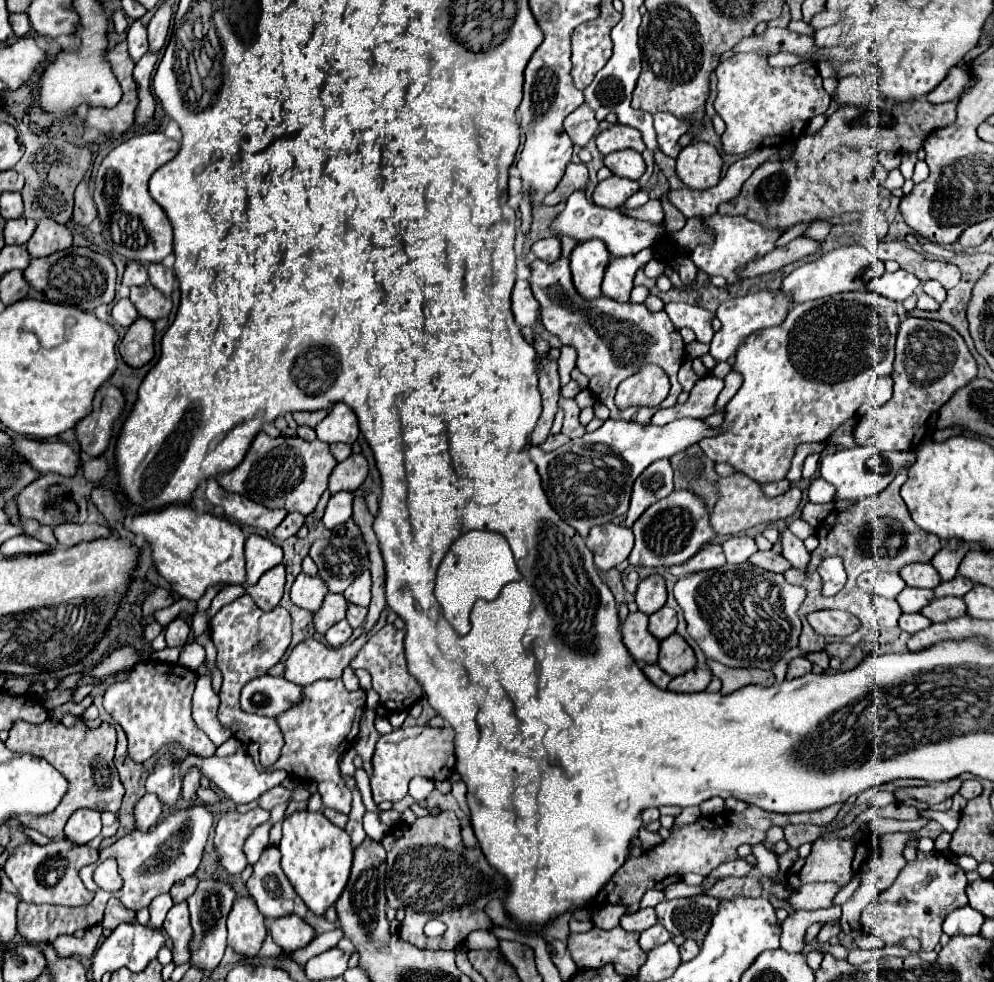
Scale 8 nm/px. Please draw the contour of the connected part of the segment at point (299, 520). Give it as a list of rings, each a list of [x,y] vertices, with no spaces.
[[[292,512],[288,514],[282,524],[274,530],[274,538],[280,538],[280,540],[286,540],[290,536],[294,536],[300,528],[304,526],[304,516],[300,512]]]

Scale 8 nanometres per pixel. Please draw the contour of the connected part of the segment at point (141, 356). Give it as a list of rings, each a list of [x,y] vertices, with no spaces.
[[[138,318],[118,344],[120,356],[132,368],[142,368],[154,358],[154,324],[148,318]]]

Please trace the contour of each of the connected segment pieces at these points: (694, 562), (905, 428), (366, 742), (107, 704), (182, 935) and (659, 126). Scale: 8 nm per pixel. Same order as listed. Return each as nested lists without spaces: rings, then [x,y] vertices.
[[[708,544],[696,556],[692,556],[686,564],[682,564],[682,566],[670,566],[670,574],[674,574],[674,576],[680,578],[684,574],[720,568],[724,562],[726,562],[726,558],[724,558],[722,546],[720,544]]]
[[[908,316],[902,324],[900,324],[900,332],[898,332],[898,340],[896,340],[896,360],[894,360],[894,396],[882,404],[880,408],[872,408],[870,412],[866,412],[860,422],[854,426],[854,442],[856,444],[876,444],[876,448],[880,450],[910,450],[916,448],[924,436],[926,436],[926,420],[930,418],[932,412],[940,410],[956,390],[960,390],[962,386],[966,386],[972,378],[976,378],[976,360],[972,358],[972,354],[968,352],[962,336],[948,326],[946,322],[938,322],[938,320],[922,320],[922,318],[912,318]]]
[[[366,708],[364,716],[362,716],[362,722],[360,722],[360,734],[358,734],[356,742],[354,742],[354,748],[362,756],[364,770],[368,774],[372,772],[370,760],[372,760],[372,754],[374,754],[374,746],[376,746],[376,742],[380,738],[380,734],[378,734],[378,730],[374,726],[374,720],[376,720],[376,712],[370,710],[370,708]]]
[[[144,660],[138,662],[124,682],[112,682],[104,694],[104,710],[122,726],[128,736],[128,754],[142,764],[158,750],[172,746],[172,742],[190,750],[196,756],[214,756],[216,746],[196,728],[192,720],[192,688],[196,672],[168,662]]]
[[[180,902],[174,904],[164,920],[164,930],[174,942],[174,964],[188,962],[188,940],[192,938],[192,926],[190,926],[190,914],[188,904]]]
[[[656,112],[656,114],[654,114],[654,128],[656,128],[656,134],[658,134],[660,150],[662,150],[666,156],[676,158],[676,156],[680,154],[680,150],[682,150],[682,146],[678,144],[680,136],[690,130],[688,120],[676,118],[676,116],[670,114],[670,112]]]

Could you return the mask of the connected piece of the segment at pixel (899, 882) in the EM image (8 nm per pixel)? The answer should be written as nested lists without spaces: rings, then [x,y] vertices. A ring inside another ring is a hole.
[[[918,852],[916,860],[906,862],[894,884],[864,908],[862,924],[870,934],[882,938],[886,946],[898,946],[904,938],[916,936],[922,942],[922,950],[934,950],[942,936],[944,916],[968,904],[966,886],[964,870],[952,864],[942,852]],[[900,900],[904,900],[904,904],[900,904]]]

